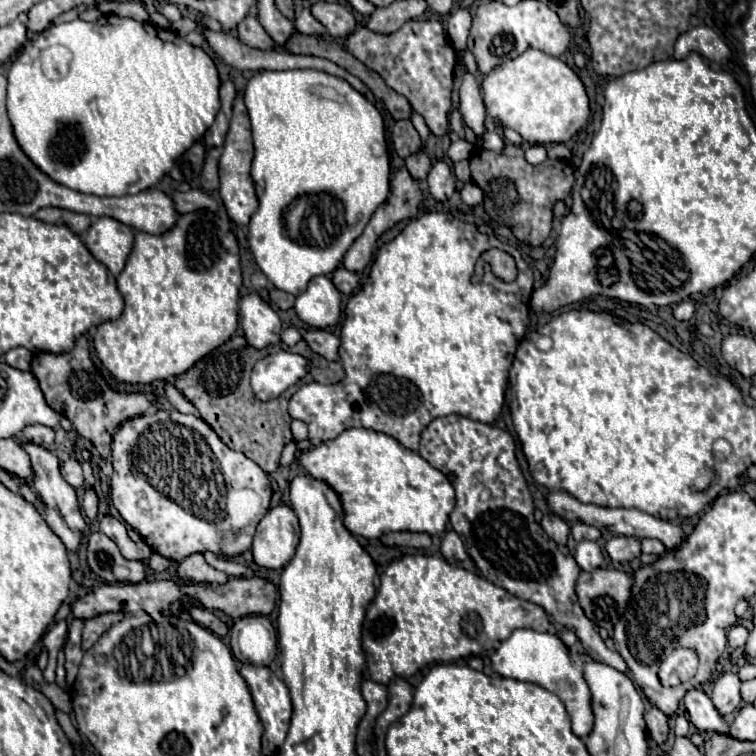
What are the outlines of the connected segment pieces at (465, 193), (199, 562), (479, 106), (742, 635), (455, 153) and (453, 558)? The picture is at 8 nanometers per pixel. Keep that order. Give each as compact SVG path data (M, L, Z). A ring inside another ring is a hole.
M465 182L459 194L461 194L461 200L463 200L465 204L469 204L469 206L479 204L481 198L483 198L483 192L479 192L479 188L477 188L473 182Z
M203 554L187 556L187 560L183 560L179 564L177 572L187 582L209 582L209 584L225 584L227 582L227 574L209 566L207 560L203 558Z
M465 72L463 84L461 84L459 90L463 92L463 94L461 94L459 112L463 114L465 124L467 124L475 134L485 132L485 118L487 118L485 102L483 102L483 96L481 96L481 90L479 90L475 78L473 78L469 72Z
M733 626L729 630L729 646L731 648L737 648L737 646L743 646L743 642L747 640L747 630L743 626Z
M457 140L457 142L453 142L453 144L449 146L447 156L449 156L453 162L459 162L459 160L469 158L469 156L473 154L473 150L475 150L475 146L473 146L471 142L467 142L467 140Z
M449 530L443 534L441 538L441 554L449 560L449 562L463 562L467 558L465 546L461 542L461 538L457 536L457 532Z

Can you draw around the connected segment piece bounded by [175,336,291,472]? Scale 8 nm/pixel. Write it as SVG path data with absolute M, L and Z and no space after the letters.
M233 336L215 352L199 360L189 372L175 378L175 386L189 402L193 402L201 418L231 450L243 452L265 472L273 472L279 466L281 450L291 440L291 416L281 408L281 398L285 396L267 402L261 402L253 396L249 376L257 360L259 350L251 348L243 336Z

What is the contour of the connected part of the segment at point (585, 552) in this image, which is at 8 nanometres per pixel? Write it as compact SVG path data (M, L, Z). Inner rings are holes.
M583 540L577 544L577 550L575 550L575 562L579 564L581 570L585 572L593 572L597 568L603 566L603 550L599 548L597 542L589 542L589 540Z

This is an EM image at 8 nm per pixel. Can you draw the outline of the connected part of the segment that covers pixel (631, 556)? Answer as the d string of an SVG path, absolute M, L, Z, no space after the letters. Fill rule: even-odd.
M615 536L605 546L613 562L631 562L641 556L641 542L631 536Z

